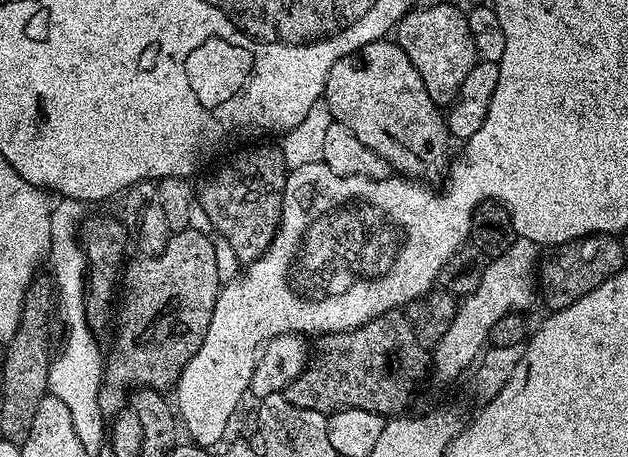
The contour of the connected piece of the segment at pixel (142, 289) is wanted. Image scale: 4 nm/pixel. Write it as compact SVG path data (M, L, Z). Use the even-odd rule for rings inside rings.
M191 226L184 229L183 232L170 234L167 238L166 245L159 253L154 256L139 255L138 260L134 260L125 265L124 280L126 284L126 297L122 300L122 313L117 313L116 324L118 320L118 337L114 340L114 349L105 357L104 367L102 370L102 384L99 387L99 398L96 401L96 407L103 412L107 418L113 417L115 414L123 411L128 404L128 393L139 387L156 388L159 390L173 389L178 383L180 374L184 370L184 366L188 366L188 362L196 354L196 350L200 350L200 346L204 342L204 334L208 334L208 326L212 322L212 310L218 301L218 293L220 291L220 279L218 280L218 252L214 249L214 244L202 232L197 232L197 227Z

